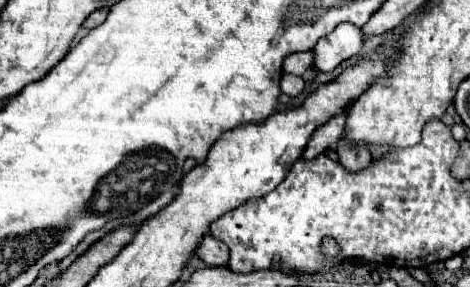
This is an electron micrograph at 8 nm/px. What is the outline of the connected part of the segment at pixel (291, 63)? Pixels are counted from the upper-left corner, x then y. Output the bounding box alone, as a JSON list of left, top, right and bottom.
[283,50,315,76]

